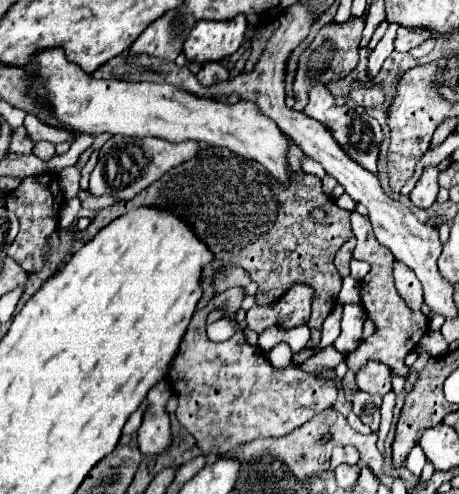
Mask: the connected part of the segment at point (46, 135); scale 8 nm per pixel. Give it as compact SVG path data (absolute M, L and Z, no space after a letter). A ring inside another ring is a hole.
M26 115L24 127L26 127L26 131L34 143L38 143L38 141L50 141L50 143L74 141L74 137L76 137L76 133L72 129L48 125L42 119L38 119L36 115Z

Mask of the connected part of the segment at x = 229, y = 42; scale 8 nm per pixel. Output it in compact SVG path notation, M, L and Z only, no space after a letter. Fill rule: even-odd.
M236 15L236 19L228 21L196 21L184 41L186 59L206 63L232 55L242 45L246 25L244 15Z

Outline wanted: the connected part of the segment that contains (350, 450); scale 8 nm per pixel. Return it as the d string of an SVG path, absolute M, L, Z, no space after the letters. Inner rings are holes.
M336 447L334 453L332 453L332 469L336 465L342 465L342 463L358 463L360 459L360 453L356 451L356 447Z

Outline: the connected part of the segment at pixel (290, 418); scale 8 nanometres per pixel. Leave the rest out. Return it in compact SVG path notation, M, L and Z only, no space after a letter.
M232 287L196 311L168 371L168 383L178 393L176 417L194 435L204 455L224 455L260 435L288 435L320 411L334 407L338 399L334 381L312 377L300 367L288 369L288 373L276 369L258 347L246 343L242 331L222 343L212 343L206 337L206 315L214 307L226 307L224 318L235 320L234 311L240 309L244 297L242 287Z

